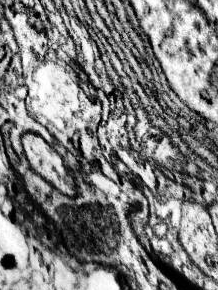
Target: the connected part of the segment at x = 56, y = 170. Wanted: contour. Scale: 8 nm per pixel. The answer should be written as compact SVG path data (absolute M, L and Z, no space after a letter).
M25 133L23 135L23 147L27 161L33 171L37 171L43 179L47 179L57 191L65 195L77 195L77 185L73 179L73 173L65 165L63 157L49 145L45 143L39 135Z

